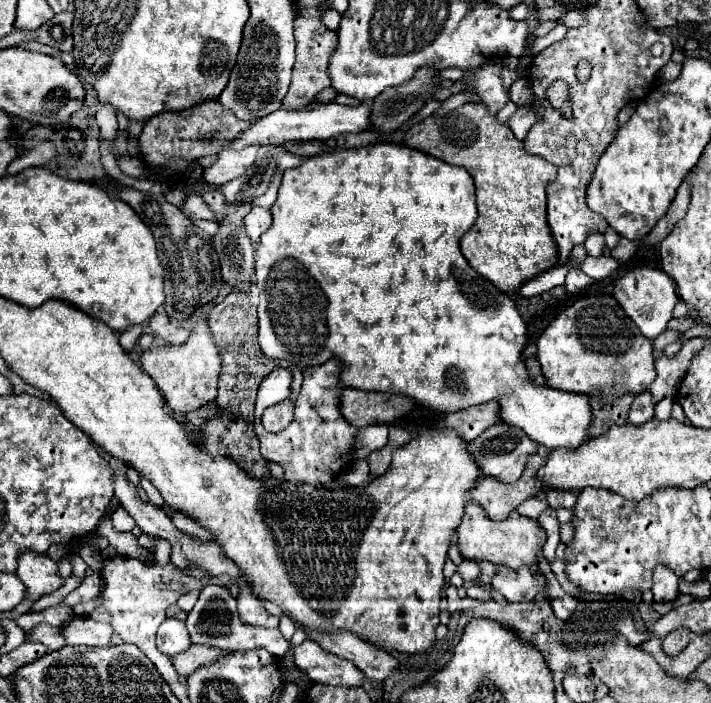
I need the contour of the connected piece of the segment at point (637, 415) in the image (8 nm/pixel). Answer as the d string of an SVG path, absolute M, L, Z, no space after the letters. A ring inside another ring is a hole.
M650 392L638 394L634 398L634 402L632 402L632 406L630 406L628 422L632 422L632 424L644 424L652 416L654 416L654 404L652 404L652 398L650 398Z

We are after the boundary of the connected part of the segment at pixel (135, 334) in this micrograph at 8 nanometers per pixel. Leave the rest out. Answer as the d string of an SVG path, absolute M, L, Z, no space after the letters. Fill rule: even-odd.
M136 326L136 328L130 328L128 332L122 332L120 334L120 346L130 354L134 350L140 334L142 334L142 326Z

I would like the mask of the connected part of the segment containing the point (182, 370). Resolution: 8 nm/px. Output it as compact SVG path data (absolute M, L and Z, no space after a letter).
M200 320L184 346L150 348L140 358L142 370L164 392L168 408L174 412L180 412L180 414L188 414L188 412L198 410L200 406L204 406L208 402L214 402L216 394L218 394L220 354L216 352L216 346L212 344L212 334L208 332L206 324L208 324L206 320Z

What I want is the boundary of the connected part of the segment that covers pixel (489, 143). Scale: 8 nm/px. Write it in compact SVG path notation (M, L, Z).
M468 102L448 114L428 116L410 126L402 144L462 166L472 174L478 218L468 234L462 236L460 250L478 274L502 292L512 292L558 262L558 252L546 224L546 184L556 176L556 168L542 156L528 154L522 142L512 136L510 126L498 122L484 104Z

